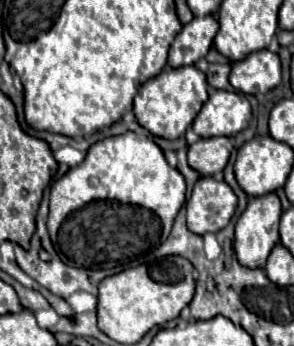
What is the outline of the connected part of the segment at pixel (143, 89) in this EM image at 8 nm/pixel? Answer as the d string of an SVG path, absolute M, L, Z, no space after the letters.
M194 66L166 68L156 78L140 86L134 98L134 114L138 124L144 126L152 136L176 140L194 122L196 114L200 112L206 100L208 100L208 82L200 70L196 70Z

